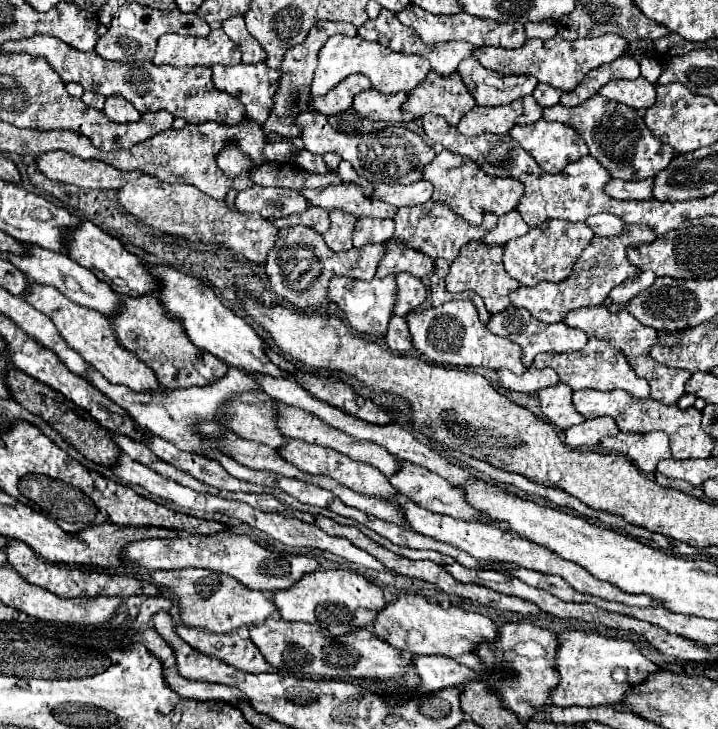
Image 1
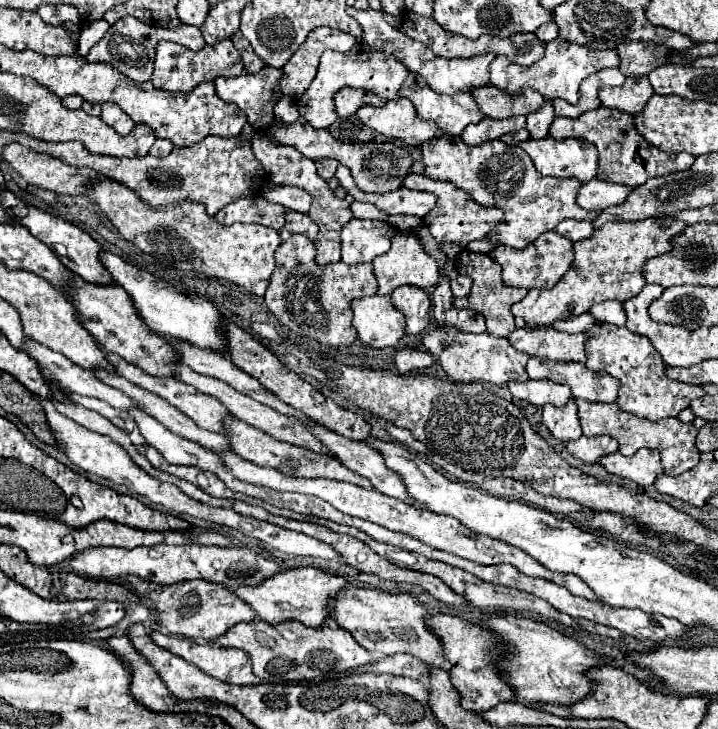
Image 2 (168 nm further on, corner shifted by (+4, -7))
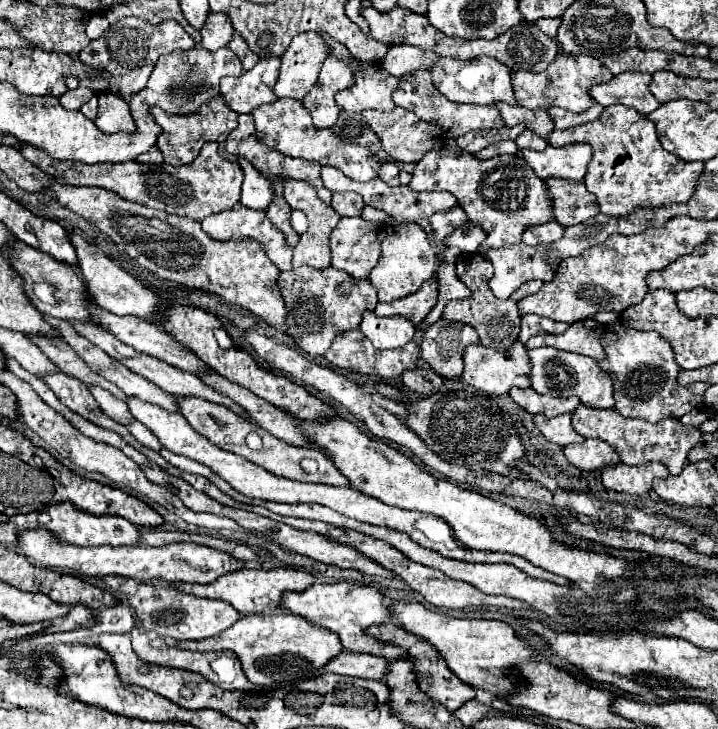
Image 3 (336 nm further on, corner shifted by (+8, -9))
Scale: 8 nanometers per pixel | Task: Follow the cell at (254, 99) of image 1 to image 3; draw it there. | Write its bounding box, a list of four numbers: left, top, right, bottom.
[221,58,279,114]

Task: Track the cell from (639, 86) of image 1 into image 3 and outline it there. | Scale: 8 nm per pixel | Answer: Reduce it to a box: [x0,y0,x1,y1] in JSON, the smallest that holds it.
[589,72,659,116]

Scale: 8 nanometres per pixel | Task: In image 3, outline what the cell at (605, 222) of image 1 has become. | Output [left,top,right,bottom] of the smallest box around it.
[523,222,565,246]

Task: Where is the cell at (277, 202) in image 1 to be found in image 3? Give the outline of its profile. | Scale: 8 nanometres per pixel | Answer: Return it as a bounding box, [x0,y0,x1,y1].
[201,206,293,270]

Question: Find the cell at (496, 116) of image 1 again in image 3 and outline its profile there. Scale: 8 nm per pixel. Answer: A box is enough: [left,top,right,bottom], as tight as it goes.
[457,124,525,154]

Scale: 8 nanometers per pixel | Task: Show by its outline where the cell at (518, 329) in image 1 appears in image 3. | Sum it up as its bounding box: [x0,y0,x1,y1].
[525,320,605,360]

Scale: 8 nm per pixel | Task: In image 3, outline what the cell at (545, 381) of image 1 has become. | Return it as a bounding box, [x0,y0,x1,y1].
[509,388,579,416]

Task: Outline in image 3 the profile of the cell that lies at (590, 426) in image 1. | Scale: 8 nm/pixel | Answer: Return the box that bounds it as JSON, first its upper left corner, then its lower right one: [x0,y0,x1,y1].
[563,440,619,470]

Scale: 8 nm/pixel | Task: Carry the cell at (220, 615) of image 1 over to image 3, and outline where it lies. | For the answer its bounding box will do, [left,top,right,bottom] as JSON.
[105,576,241,640]

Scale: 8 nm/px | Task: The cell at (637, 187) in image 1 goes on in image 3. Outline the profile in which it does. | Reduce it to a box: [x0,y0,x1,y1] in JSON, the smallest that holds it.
[547,182,599,226]

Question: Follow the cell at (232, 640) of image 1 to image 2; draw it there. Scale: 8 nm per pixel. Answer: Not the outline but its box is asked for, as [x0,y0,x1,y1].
[151,630,261,684]

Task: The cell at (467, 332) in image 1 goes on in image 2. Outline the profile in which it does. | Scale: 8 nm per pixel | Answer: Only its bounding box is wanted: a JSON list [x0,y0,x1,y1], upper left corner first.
[423,326,529,384]

